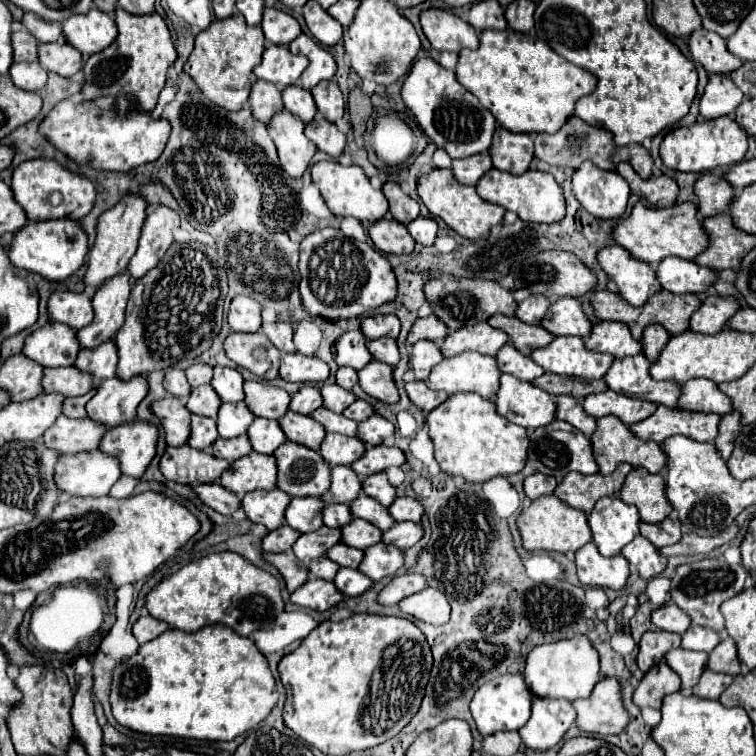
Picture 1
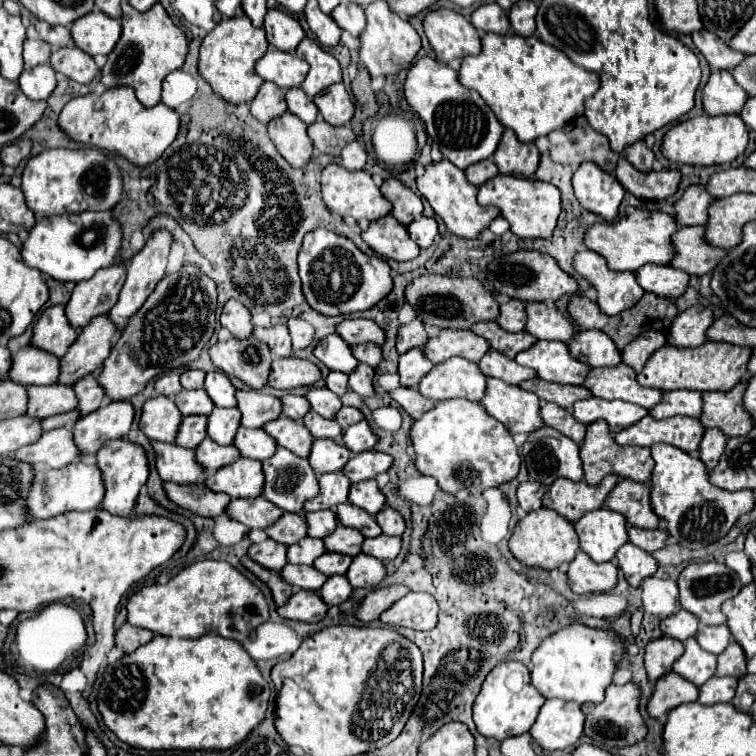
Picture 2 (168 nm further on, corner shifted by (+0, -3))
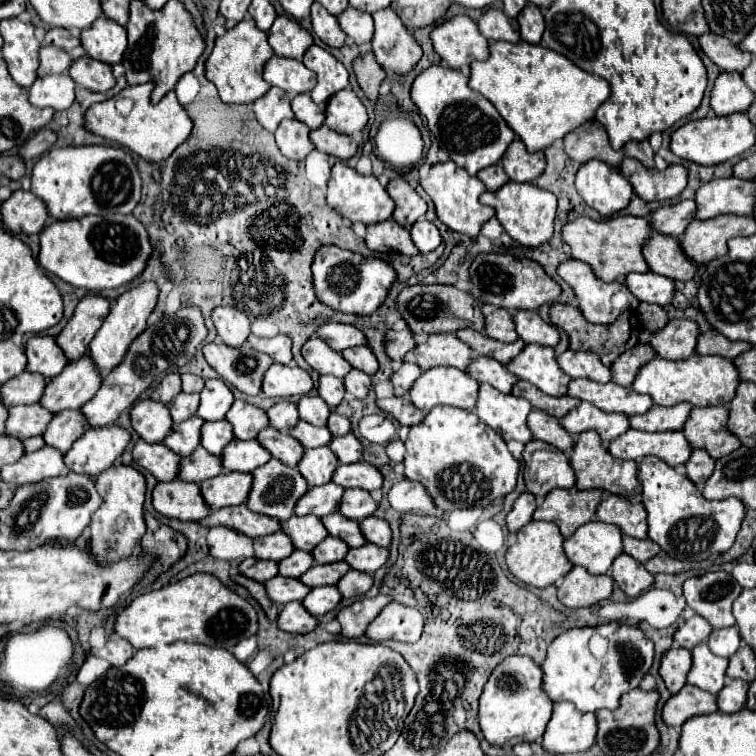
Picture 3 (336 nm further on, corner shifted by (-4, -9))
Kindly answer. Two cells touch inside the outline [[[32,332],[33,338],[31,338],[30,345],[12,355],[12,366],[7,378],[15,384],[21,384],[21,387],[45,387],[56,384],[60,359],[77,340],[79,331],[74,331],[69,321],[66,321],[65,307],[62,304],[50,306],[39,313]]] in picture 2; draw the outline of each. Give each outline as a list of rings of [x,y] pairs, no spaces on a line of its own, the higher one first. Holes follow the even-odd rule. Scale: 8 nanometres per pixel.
[[[64,304],[50,306],[39,313],[32,332],[30,345],[56,359],[65,356],[79,335],[66,321]]]
[[[27,345],[12,355],[7,378],[15,384],[21,384],[21,387],[49,386],[57,383],[58,365],[60,359]]]

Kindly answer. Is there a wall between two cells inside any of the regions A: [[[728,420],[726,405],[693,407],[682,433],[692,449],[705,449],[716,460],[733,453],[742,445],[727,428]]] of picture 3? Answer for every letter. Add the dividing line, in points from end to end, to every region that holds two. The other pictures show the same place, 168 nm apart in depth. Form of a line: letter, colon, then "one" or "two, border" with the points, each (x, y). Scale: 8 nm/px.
A: one

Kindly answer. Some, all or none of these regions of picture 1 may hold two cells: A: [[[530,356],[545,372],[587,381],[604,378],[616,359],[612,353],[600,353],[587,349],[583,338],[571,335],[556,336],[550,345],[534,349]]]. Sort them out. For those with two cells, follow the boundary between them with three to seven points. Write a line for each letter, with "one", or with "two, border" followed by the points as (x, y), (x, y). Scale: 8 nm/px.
A: one

